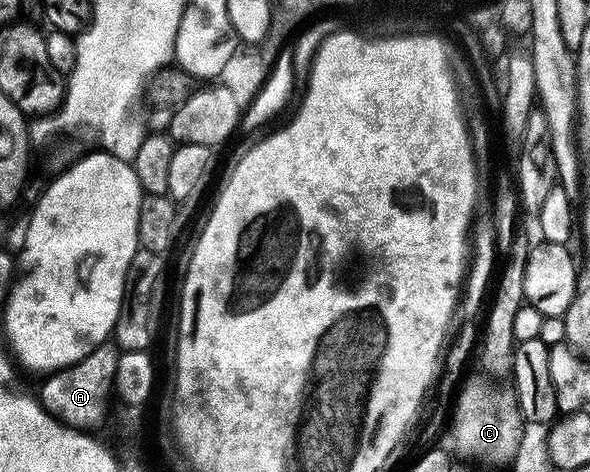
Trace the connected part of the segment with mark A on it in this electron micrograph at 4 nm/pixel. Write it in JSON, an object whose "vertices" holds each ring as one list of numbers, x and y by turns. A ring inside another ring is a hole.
{"vertices":[[107,342,74,365,51,373,42,386,41,394,38,394,41,406,49,415,73,430,93,431,92,428,98,427,106,416,108,396,111,397,115,383,119,355,117,347]]}

